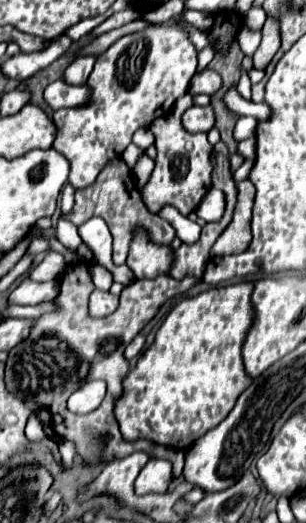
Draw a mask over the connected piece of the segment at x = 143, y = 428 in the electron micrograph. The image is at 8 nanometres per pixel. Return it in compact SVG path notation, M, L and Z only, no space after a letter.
M252 282L216 286L172 308L136 366L122 380L122 394L114 402L124 440L152 440L186 450L192 442L220 424L240 394L252 383L244 369L242 344L252 328Z

